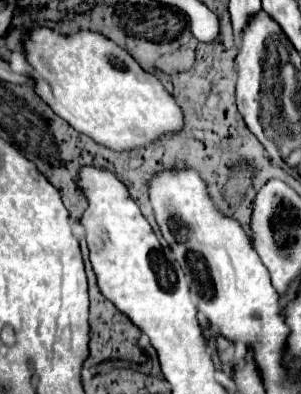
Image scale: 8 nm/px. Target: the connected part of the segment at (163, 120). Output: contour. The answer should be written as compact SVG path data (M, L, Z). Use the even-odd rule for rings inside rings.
M33 27L23 37L23 51L31 67L31 87L37 95L71 127L109 149L145 147L161 135L177 133L183 127L181 109L159 79L143 71L125 49L103 33L59 35L47 27ZM113 59L121 61L123 67L117 67Z

